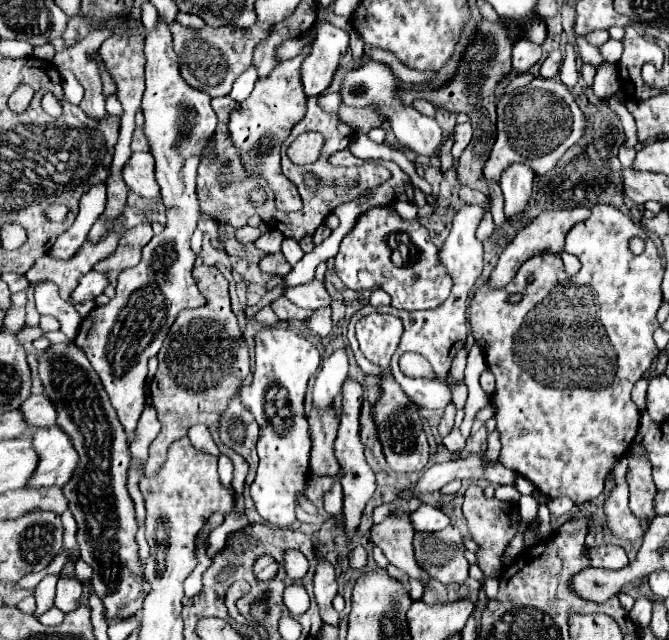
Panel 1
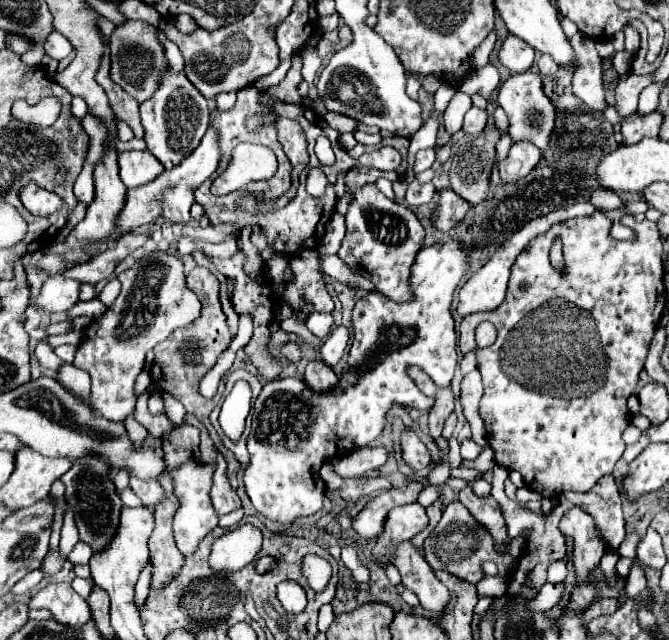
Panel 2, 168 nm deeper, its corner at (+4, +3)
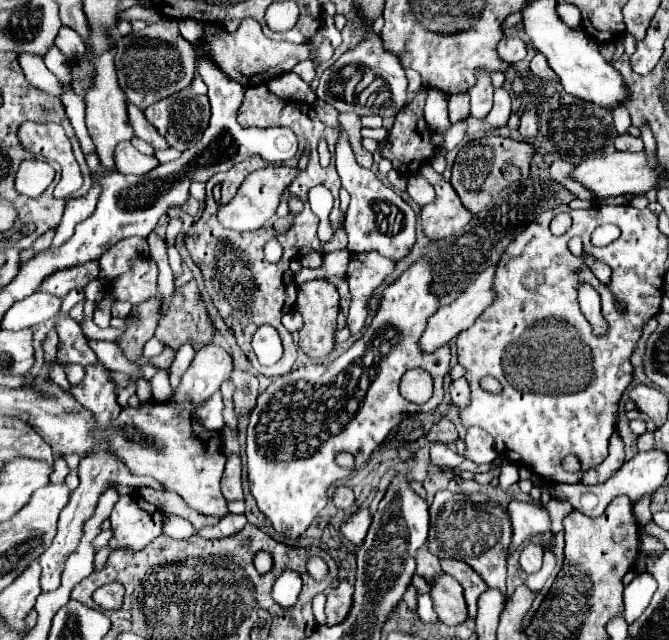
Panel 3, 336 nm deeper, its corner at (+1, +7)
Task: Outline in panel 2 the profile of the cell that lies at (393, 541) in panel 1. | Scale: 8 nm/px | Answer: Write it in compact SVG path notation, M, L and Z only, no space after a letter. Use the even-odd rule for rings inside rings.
M404 541L396 553L396 569L402 575L402 585L414 591L420 599L420 605L432 613L442 615L444 605L448 603L448 587L442 585L428 561L414 549L410 541Z

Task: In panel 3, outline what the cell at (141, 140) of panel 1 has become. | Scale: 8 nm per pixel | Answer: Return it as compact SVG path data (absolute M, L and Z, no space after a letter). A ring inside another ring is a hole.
M129 103L127 113L129 113L129 123L131 123L131 127L135 129L135 135L137 135L139 139L147 141L147 143L153 145L155 149L167 149L167 147L169 147L167 141L157 133L157 129L145 119L143 111L139 111L135 105Z

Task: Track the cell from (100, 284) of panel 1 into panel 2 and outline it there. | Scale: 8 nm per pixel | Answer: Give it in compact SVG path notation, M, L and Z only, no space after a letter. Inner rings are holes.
M62 275L48 279L42 287L38 297L30 297L30 305L42 311L44 315L66 313L74 303L78 303L78 289L80 283L72 279L64 279Z

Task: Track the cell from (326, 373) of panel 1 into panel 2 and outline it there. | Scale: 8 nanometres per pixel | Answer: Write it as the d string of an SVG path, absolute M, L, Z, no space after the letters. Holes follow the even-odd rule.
M336 327L330 333L330 337L324 341L324 345L320 349L320 359L324 363L328 363L330 367L336 365L342 359L342 355L344 355L348 339L350 339L350 331L346 327Z

